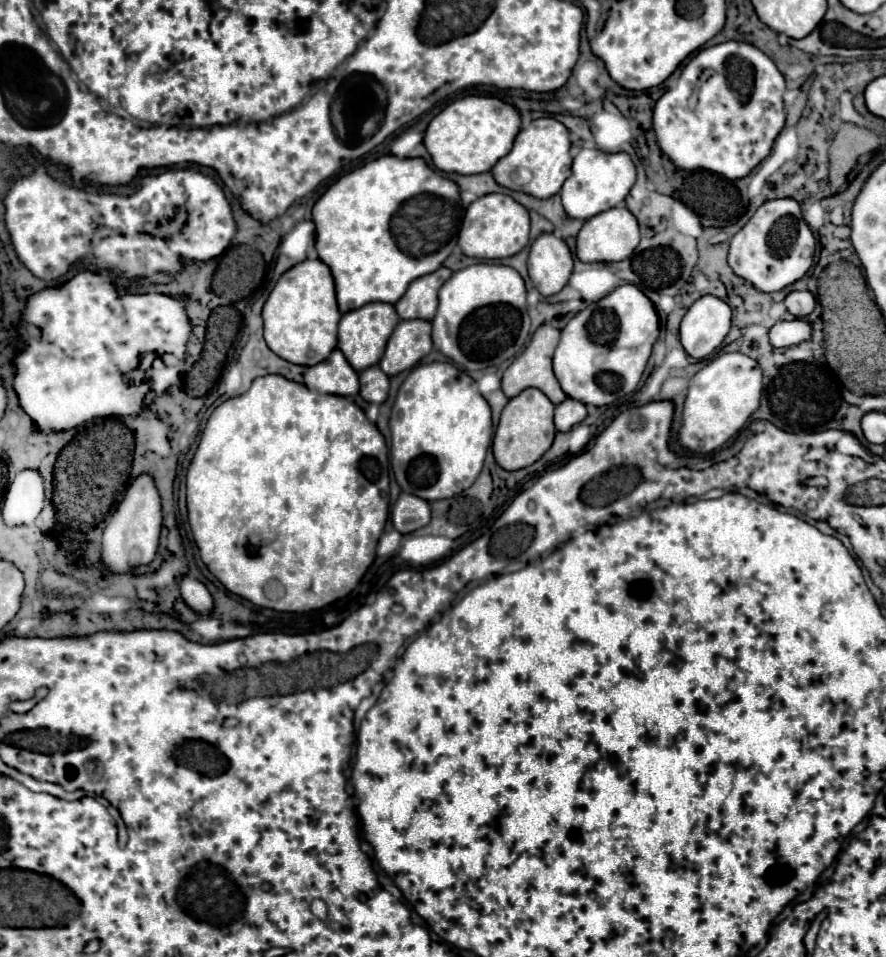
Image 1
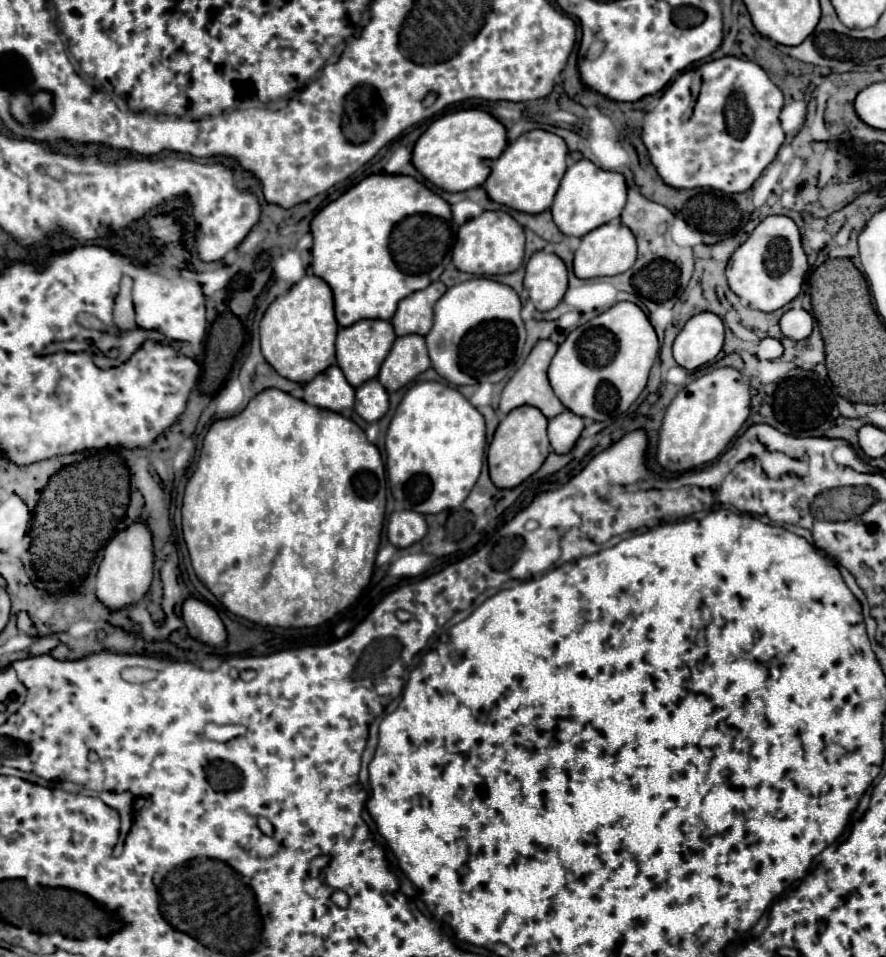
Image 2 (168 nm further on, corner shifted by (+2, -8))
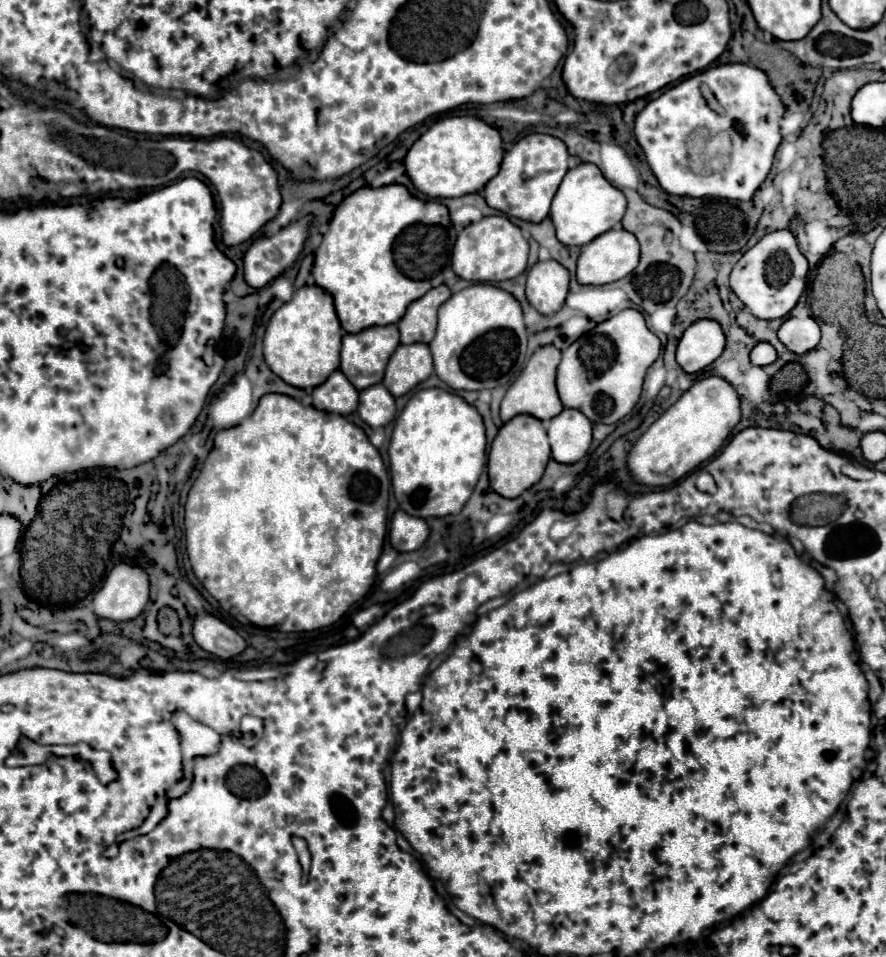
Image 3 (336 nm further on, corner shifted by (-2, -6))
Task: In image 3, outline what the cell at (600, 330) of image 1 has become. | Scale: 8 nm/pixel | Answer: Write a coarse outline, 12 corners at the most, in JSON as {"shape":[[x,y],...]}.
{"shape":[[627,308],[563,350],[565,408],[615,424],[661,340]]}

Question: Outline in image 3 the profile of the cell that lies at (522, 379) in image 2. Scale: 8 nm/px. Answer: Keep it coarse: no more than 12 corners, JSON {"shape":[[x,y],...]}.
{"shape":[[561,350],[533,352],[501,402],[503,422],[517,414],[551,420],[563,412],[555,388]]}

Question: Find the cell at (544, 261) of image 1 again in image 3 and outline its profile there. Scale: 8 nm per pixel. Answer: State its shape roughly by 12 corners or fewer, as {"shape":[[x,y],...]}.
{"shape":[[557,260],[527,274],[527,300],[555,314],[569,290],[569,270]]}

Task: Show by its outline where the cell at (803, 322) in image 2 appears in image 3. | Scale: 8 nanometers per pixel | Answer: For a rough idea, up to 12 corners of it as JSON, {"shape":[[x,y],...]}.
{"shape":[[787,318],[779,340],[795,354],[819,344],[819,324],[807,318]]}

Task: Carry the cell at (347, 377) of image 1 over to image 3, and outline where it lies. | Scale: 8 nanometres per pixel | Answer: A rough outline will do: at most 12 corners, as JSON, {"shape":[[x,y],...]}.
{"shape":[[335,370],[311,396],[315,408],[347,416],[359,392]]}

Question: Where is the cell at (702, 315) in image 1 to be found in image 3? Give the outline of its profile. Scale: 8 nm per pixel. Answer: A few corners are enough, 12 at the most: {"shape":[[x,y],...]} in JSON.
{"shape":[[697,320],[677,346],[679,366],[695,374],[721,356],[725,334]]}

